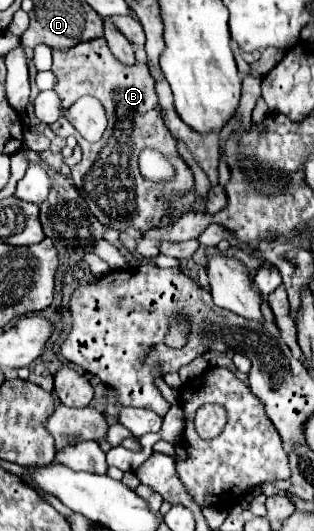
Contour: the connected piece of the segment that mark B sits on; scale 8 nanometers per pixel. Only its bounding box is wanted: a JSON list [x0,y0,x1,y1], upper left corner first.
[51,38,193,230]

